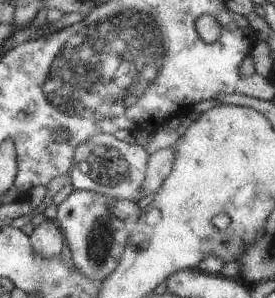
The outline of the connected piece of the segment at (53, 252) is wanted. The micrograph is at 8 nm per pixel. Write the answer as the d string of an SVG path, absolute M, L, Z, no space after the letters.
M46 219L41 225L33 229L28 236L33 254L49 260L62 253L63 245L66 244L62 230L55 220Z

